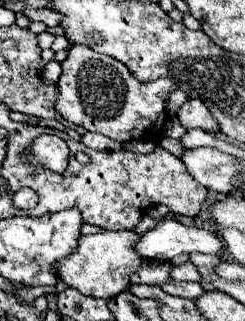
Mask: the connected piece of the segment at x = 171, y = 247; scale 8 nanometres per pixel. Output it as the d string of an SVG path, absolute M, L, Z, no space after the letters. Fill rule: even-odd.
M162 220L154 228L146 230L134 250L148 260L172 260L178 254L216 254L222 256L222 242L208 230L202 228L186 228L176 220Z

